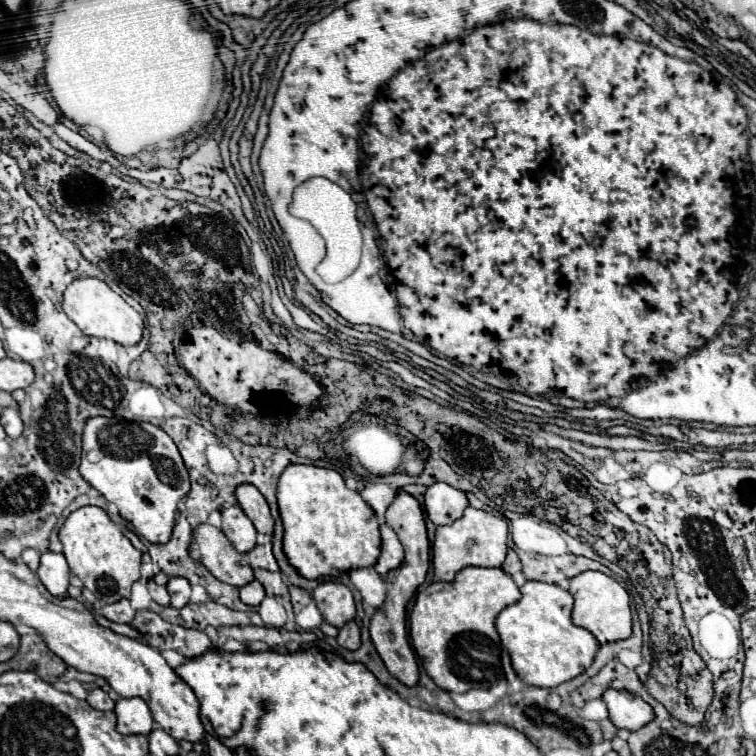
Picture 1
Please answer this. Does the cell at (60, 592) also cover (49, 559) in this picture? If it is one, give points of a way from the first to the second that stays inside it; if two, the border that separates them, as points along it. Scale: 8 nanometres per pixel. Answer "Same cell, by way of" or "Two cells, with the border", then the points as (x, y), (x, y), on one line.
Same cell, by way of (61, 584)

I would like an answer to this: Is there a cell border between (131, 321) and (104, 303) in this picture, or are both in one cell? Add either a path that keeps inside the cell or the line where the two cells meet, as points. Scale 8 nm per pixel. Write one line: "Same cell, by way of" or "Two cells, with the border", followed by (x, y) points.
Same cell, by way of (118, 317)

